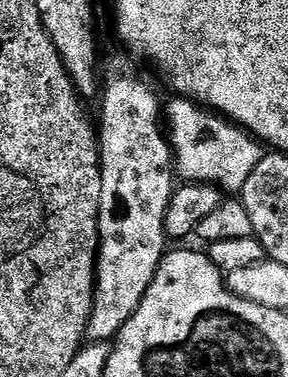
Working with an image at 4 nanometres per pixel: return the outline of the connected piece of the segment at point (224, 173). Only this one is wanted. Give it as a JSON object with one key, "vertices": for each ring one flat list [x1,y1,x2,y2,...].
{"vertices":[[173,99,170,105,168,102,167,129,171,134,173,160,180,180,216,185,229,195,240,194,243,183,247,183,248,176,265,154,257,139,233,122,184,99]]}

